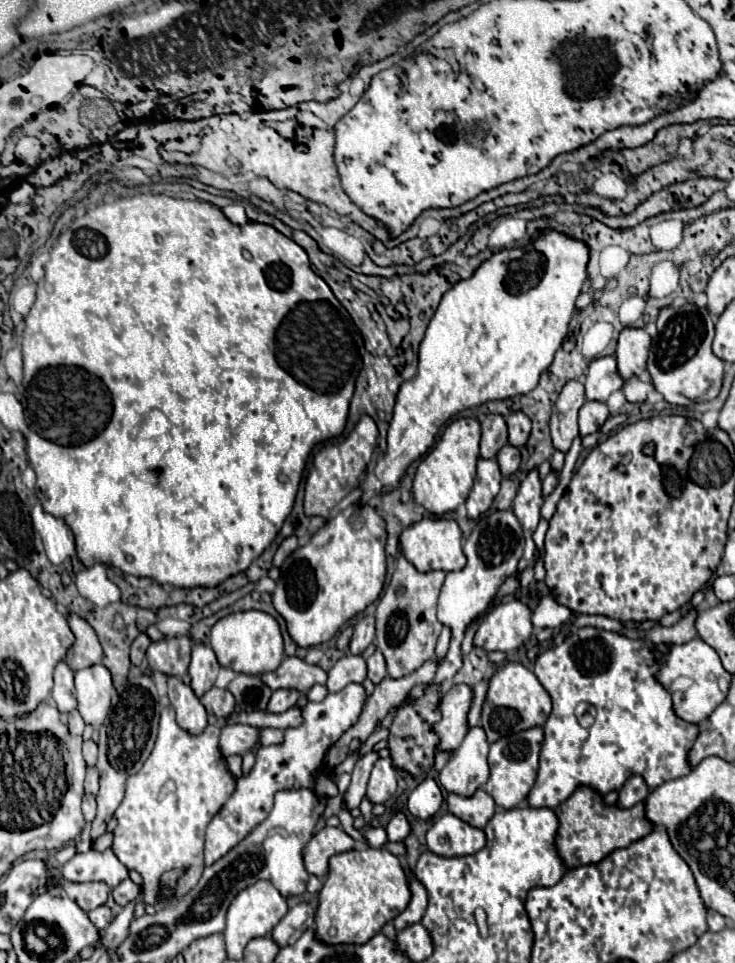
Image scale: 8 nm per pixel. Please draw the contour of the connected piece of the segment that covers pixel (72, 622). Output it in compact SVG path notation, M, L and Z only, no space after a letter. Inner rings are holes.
M69 614L69 626L75 634L75 644L67 652L67 666L77 672L81 668L89 668L103 660L103 650L95 630L77 614Z

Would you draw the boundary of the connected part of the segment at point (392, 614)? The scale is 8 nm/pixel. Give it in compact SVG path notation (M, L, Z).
M403 556L397 560L397 568L389 586L377 602L377 648L383 652L387 662L387 672L393 678L403 678L415 672L423 662L435 656L435 644L441 634L443 624L437 620L437 598L441 592L441 584L445 580L445 572L417 572Z

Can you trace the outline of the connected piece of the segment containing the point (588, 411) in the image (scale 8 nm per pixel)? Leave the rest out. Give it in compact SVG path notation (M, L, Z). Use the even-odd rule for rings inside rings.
M585 402L579 410L579 436L597 432L609 418L609 408L603 402Z

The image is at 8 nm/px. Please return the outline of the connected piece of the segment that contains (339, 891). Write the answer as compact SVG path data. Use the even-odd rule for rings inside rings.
M355 848L335 854L329 860L329 876L319 892L317 938L327 944L365 944L387 922L395 920L409 904L411 890L405 870L397 856L387 848ZM329 928L337 928L337 936L329 936Z

